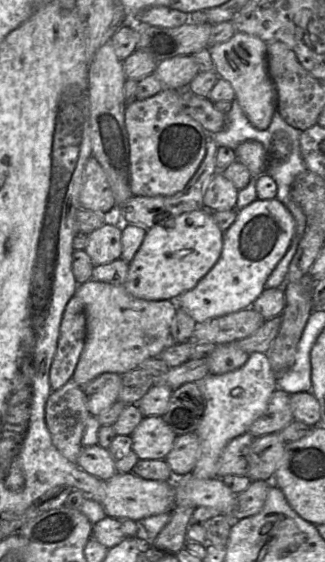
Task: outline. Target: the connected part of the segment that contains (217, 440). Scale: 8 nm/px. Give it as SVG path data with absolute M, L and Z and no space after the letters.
M260 352L249 354L246 363L234 371L221 375L209 373L196 383L205 399L205 409L195 431L200 451L191 475L198 479L210 479L217 477L217 462L226 445L246 433L253 422L264 414L278 385L267 355Z

